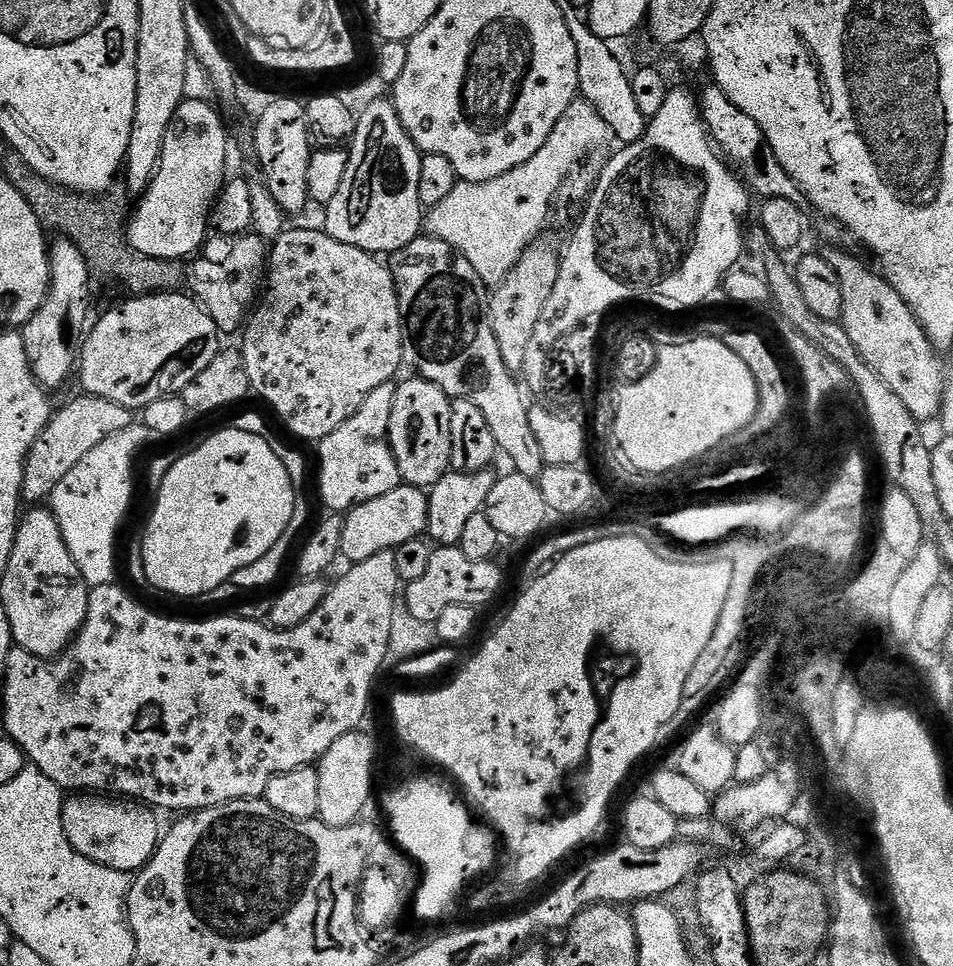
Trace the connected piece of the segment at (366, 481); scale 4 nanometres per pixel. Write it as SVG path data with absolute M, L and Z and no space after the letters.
M383 384L377 386L371 394L366 394L366 402L358 406L358 410L334 434L319 441L320 448L320 500L328 507L332 514L347 514L351 508L362 502L370 502L370 498L382 498L382 494L400 487L402 481L398 462L392 453L392 447L388 445L388 427L390 426L390 410L394 410L394 394L396 384Z

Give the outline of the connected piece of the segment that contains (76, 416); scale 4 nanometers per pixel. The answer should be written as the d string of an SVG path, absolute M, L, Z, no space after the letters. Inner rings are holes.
M80 394L77 400L64 404L55 409L52 413L52 421L45 426L42 434L34 442L34 446L28 452L24 463L24 477L22 478L21 497L29 500L29 505L36 506L47 501L52 491L98 446L98 442L106 442L110 434L118 434L126 430L134 422L133 409L126 406L118 406L118 402L110 402L106 398Z

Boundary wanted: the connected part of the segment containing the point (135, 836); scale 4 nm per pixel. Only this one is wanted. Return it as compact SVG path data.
M72 794L64 802L62 826L66 830L70 846L74 846L78 854L107 868L135 874L151 860L162 839L162 827L160 828L155 815L157 813L151 807L128 798L109 798L104 794Z

